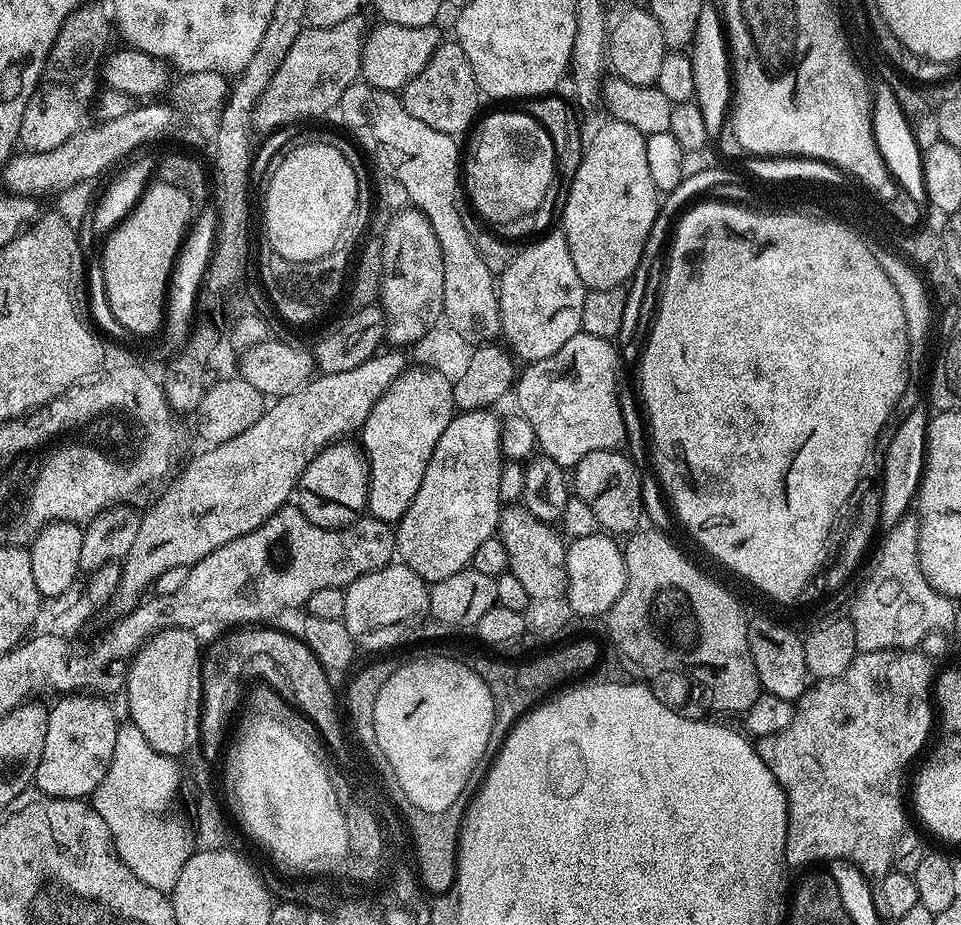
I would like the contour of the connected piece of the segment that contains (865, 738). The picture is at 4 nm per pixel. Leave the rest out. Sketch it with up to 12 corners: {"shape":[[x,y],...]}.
{"shape":[[860,652],[754,747],[788,800],[784,862],[892,871],[894,686]]}

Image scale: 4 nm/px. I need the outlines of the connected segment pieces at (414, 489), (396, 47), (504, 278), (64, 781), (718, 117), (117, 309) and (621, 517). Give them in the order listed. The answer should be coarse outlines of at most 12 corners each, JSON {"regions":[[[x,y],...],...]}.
{"regions":[[[408,366],[362,429],[367,515],[395,525],[458,412]],[[436,26],[367,29],[360,76],[399,93],[442,43]],[[563,231],[498,276],[502,340],[524,362],[582,331]],[[100,694],[48,708],[34,784],[84,800],[106,778],[118,719]],[[698,14],[690,55],[706,134],[730,116],[734,85],[724,21]],[[157,179],[98,270],[125,333],[155,337],[194,201]],[[594,450],[574,494],[608,534],[644,516],[642,472],[620,450]]]}

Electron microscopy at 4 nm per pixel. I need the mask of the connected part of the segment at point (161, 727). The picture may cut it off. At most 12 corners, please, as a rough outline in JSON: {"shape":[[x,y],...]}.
{"shape":[[156,632],[128,666],[128,712],[146,742],[188,748],[202,644]]}

